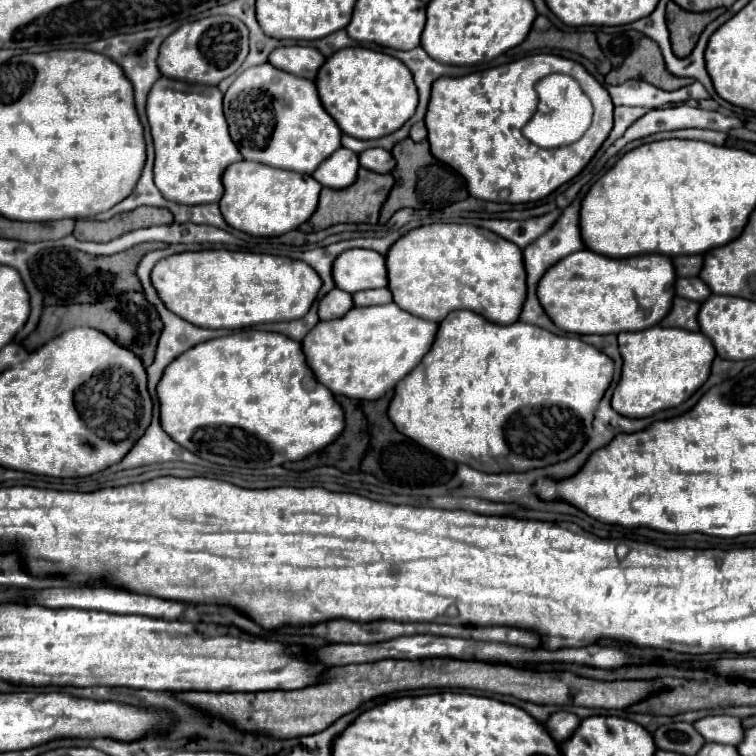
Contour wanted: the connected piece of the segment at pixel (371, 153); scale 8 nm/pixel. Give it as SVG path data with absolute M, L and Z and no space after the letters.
M366 149L364 153L360 153L360 165L364 169L372 169L374 173L390 173L396 161L386 149Z

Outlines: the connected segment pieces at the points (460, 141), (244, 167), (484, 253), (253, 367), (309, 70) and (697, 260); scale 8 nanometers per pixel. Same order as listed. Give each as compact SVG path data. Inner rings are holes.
M538 53L464 77L438 79L432 85L432 97L424 121L432 155L466 179L472 197L494 203L532 203L548 197L588 165L612 131L612 111L614 105L608 91L580 63L558 55ZM550 73L572 75L594 105L590 129L580 141L566 149L536 147L520 133L538 105L534 83Z
M252 161L232 163L224 171L222 183L224 197L220 199L220 211L224 221L230 227L254 237L278 237L298 229L316 211L318 195L322 189L320 183L310 175L274 169Z
M432 223L400 237L386 255L388 289L404 311L440 323L452 309L472 309L492 323L516 323L524 305L522 249L496 233L458 223Z
M256 329L204 341L176 357L158 383L158 397L164 431L194 455L218 465L260 469L286 461L302 461L326 449L346 427L344 411L332 391L320 385L314 371L308 367L302 343L280 333Z
M292 45L292 47L278 47L274 53L270 53L268 61L282 71L314 81L316 73L320 71L320 65L324 65L326 59L314 47Z
M692 255L692 257L674 257L674 269L678 277L692 277L698 275L702 265L704 265L704 257L702 255Z

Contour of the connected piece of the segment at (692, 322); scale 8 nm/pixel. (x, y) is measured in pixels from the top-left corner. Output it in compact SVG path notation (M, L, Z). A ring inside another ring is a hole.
M676 297L674 303L672 303L670 313L664 317L664 321L660 325L664 325L664 327L680 327L680 329L688 329L688 331L700 331L700 325L696 321L698 309L700 309L700 303Z

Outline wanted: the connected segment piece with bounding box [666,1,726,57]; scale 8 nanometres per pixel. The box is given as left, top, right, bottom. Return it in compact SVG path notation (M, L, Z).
M674 1L666 5L666 23L670 29L670 41L672 51L676 57L688 57L700 37L700 33L706 29L710 21L714 21L718 15L722 15L726 9L714 9L706 13L690 13L680 9Z

